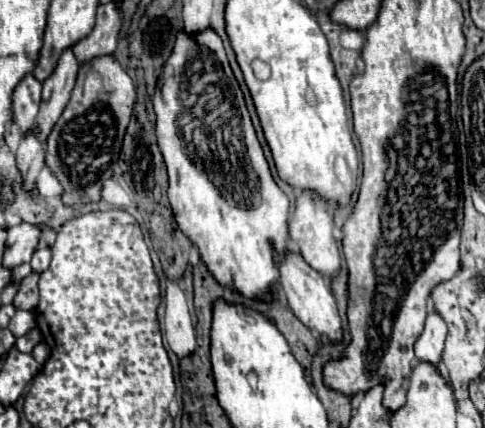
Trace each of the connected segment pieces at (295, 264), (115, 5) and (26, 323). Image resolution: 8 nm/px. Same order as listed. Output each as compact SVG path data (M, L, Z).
M297 251L287 253L279 271L281 271L279 283L285 291L287 305L293 311L293 315L305 327L315 331L317 335L323 335L325 339L329 339L333 343L341 343L343 341L343 327L341 327L341 317L339 317L339 311L337 311L337 305L335 305L335 297L329 289L329 283L317 271L313 271Z
M119 1L99 5L95 27L85 39L81 39L73 47L77 61L87 63L97 55L113 53L117 49L117 37L119 37L121 25L123 25L123 13L119 11Z
M17 309L11 323L9 323L9 329L13 331L15 337L21 337L25 335L29 329L35 327L35 315L33 311L23 311L23 309Z

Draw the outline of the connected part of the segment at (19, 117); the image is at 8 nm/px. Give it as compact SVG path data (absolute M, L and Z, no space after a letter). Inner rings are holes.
M29 73L13 91L13 117L21 125L21 135L25 135L33 125L41 103L41 83Z

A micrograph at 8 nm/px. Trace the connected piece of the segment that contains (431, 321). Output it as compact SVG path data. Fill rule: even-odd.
M435 309L429 311L427 319L425 319L425 329L415 343L415 357L419 361L429 361L429 363L437 365L441 359L441 353L443 353L445 335L447 335L445 321L441 319L441 315Z

